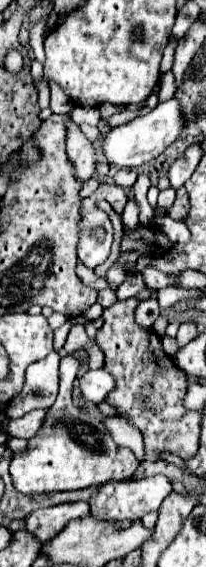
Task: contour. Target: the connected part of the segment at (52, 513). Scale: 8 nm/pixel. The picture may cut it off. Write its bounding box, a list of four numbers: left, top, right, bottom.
[24,501,90,543]

